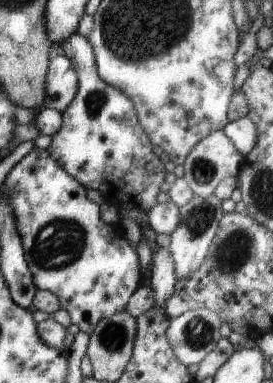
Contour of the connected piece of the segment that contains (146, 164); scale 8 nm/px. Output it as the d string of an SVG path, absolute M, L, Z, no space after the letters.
M75 33L55 47L71 60L79 84L75 98L62 112L63 124L59 132L52 136L48 148L51 156L79 184L101 192L109 204L119 209L138 206L143 213L148 213L152 205L157 206L156 196L164 182L165 170L153 153L153 144L139 122L134 104L118 88L103 82L88 38Z

